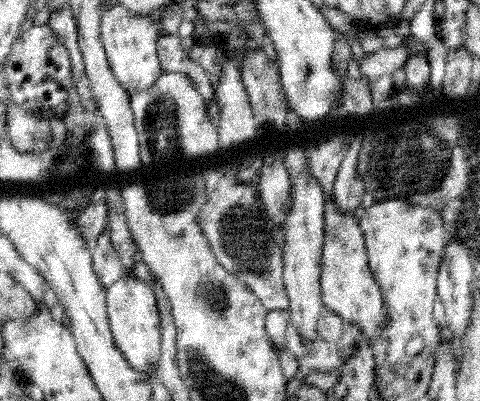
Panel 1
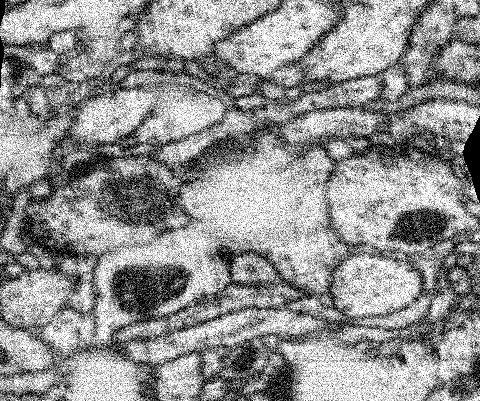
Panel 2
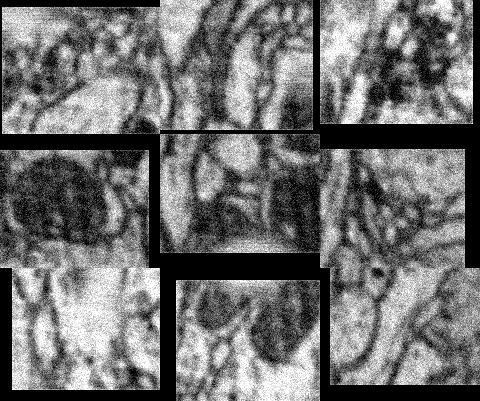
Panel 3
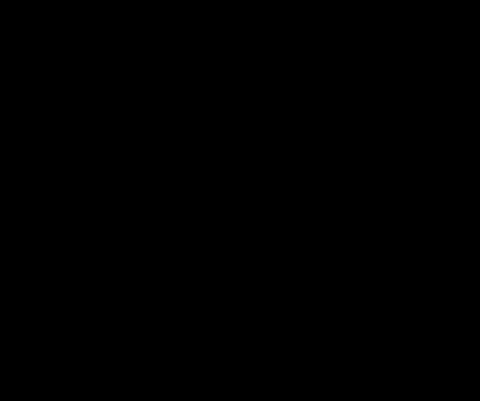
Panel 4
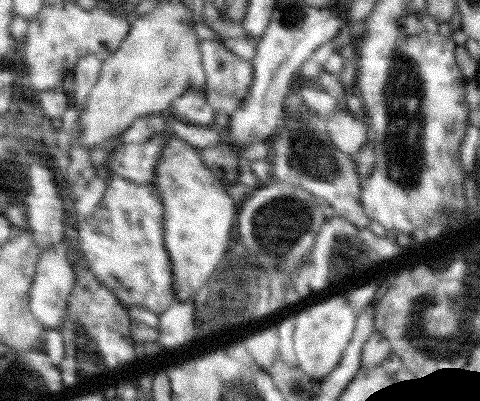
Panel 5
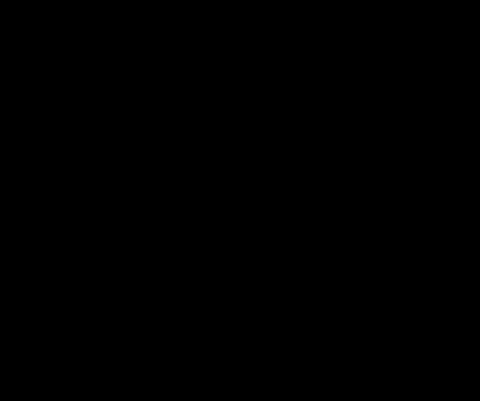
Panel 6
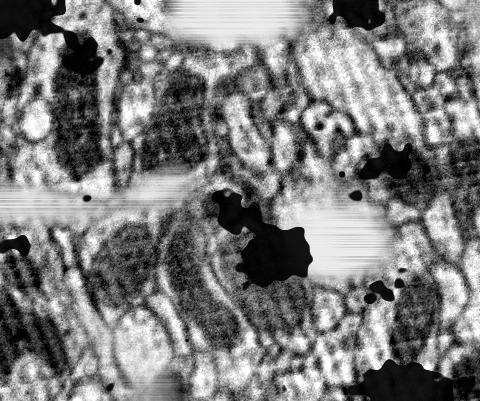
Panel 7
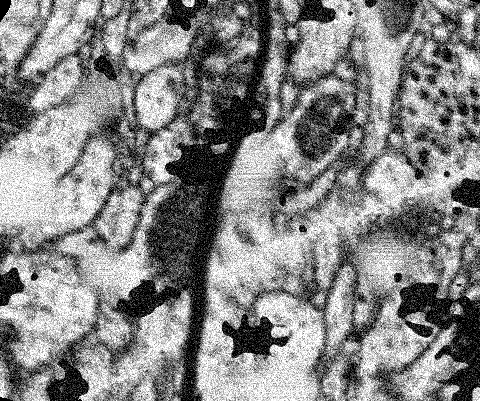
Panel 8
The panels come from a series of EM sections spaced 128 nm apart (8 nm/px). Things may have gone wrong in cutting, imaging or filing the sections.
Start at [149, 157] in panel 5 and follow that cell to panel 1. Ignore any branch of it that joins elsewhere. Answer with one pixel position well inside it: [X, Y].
[348, 193]

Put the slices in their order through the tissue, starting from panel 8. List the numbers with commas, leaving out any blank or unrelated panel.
8, 2, 1, 3, 7, 5

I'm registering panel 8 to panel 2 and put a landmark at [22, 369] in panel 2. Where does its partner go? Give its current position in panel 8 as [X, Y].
[406, 22]

